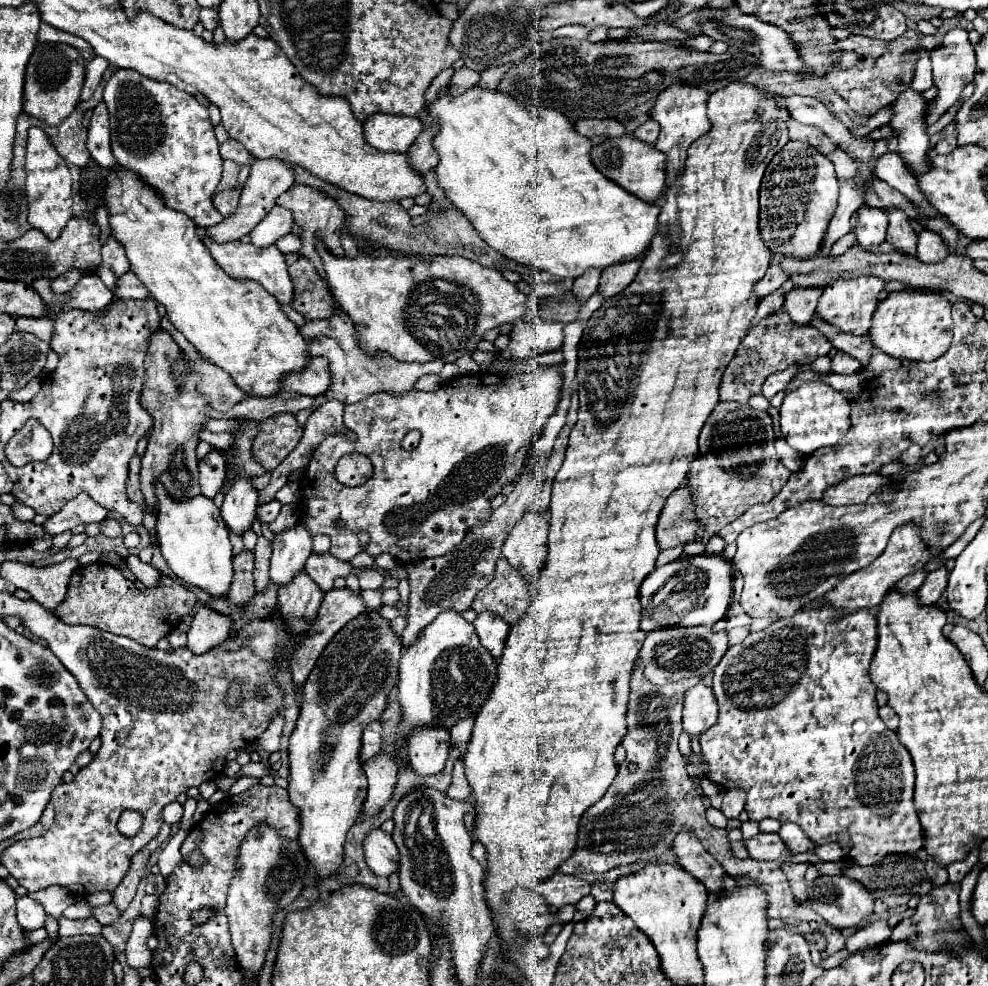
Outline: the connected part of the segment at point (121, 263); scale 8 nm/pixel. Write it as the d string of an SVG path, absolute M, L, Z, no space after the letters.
M109 236L107 242L101 246L101 256L103 256L103 262L99 266L97 276L105 282L107 288L115 288L117 278L121 278L125 272L131 270L121 242L117 238Z

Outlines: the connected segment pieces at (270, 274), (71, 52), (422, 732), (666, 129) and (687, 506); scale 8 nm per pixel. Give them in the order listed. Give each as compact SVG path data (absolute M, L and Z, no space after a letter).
M203 238L207 250L211 252L211 256L217 260L217 264L231 276L237 280L255 280L259 282L269 294L273 294L277 298L279 304L291 304L293 302L293 284L287 272L287 264L285 264L285 256L279 252L277 246L269 246L269 248L257 248L253 244L243 244L243 242L233 242L233 244L217 244L211 242L211 238Z
M37 44L25 70L23 112L51 126L59 126L77 106L85 80L85 60L69 44Z
M419 728L409 736L407 752L415 774L439 774L449 756L449 732L443 728Z
M673 84L663 94L659 94L653 110L649 112L649 116L655 122L659 122L659 126L661 126L661 134L659 134L655 148L667 156L669 168L675 174L683 172L687 148L697 138L701 138L703 134L707 134L711 130L711 120L707 118L707 98L709 98L709 94L703 88L689 86L689 84Z
M687 486L677 488L665 502L665 508L657 524L657 544L661 550L673 548L677 544L695 542L695 504Z

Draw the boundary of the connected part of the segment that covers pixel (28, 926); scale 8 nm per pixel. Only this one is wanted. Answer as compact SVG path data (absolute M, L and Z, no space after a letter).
M29 896L17 898L17 920L23 930L37 930L45 924L45 910L39 902L31 900Z

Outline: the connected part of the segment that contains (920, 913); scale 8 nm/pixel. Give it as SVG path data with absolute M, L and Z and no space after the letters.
M945 884L931 888L915 910L913 918L903 918L891 932L889 942L905 940L911 942L917 950L939 950L939 946L951 946L951 950L967 950L967 940L959 934L963 930L963 922L959 918L959 884Z

